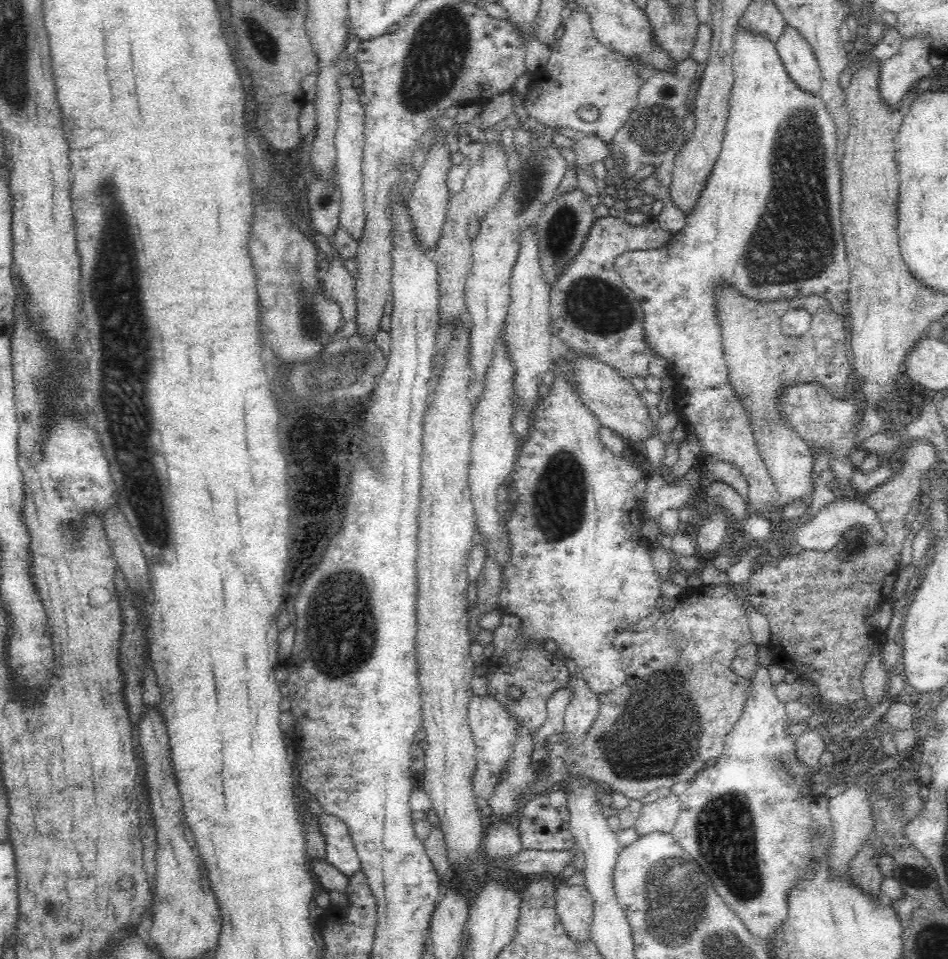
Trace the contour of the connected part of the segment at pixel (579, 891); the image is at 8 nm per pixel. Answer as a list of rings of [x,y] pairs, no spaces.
[[[558,879],[555,901],[558,916],[568,937],[578,943],[591,940],[594,901],[586,885],[568,886],[565,880]]]

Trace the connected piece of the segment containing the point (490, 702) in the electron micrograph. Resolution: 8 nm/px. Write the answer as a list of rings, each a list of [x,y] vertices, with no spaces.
[[[490,694],[470,696],[470,704],[468,704],[468,726],[472,732],[474,739],[474,747],[476,747],[476,770],[472,776],[472,789],[475,794],[488,801],[488,798],[494,794],[494,788],[500,780],[504,766],[510,760],[512,754],[512,742],[517,738],[516,719],[508,716],[508,711],[500,705],[496,697]]]

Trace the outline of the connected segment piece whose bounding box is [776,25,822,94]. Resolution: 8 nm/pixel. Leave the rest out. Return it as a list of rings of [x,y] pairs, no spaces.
[[[785,27],[776,43],[776,51],[795,83],[810,94],[819,94],[822,80],[819,64],[812,47],[796,28]]]

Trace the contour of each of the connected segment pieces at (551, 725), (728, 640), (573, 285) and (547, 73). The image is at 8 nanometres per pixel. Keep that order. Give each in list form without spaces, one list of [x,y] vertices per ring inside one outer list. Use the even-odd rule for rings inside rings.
[[[567,687],[552,693],[547,700],[547,719],[543,722],[542,728],[534,732],[534,743],[545,741],[551,735],[562,732],[565,710],[571,698],[571,690]]]
[[[729,583],[724,584],[724,586],[701,585],[697,588],[691,588],[677,596],[680,600],[677,606],[674,606],[671,611],[663,612],[660,618],[644,631],[637,632],[630,629],[618,630],[613,640],[613,645],[620,653],[624,670],[627,673],[625,683],[610,692],[597,695],[600,701],[598,716],[594,719],[588,736],[586,736],[578,747],[566,748],[560,744],[560,742],[547,746],[547,755],[544,755],[544,762],[534,763],[534,771],[536,771],[534,780],[532,780],[530,786],[520,794],[520,800],[524,802],[532,795],[550,792],[557,785],[561,785],[568,775],[572,774],[588,777],[598,782],[599,785],[608,787],[613,792],[622,792],[629,800],[640,800],[648,796],[650,792],[658,790],[658,788],[670,788],[673,784],[682,781],[689,782],[696,776],[699,770],[702,770],[702,768],[706,766],[706,762],[708,762],[710,758],[718,758],[724,750],[724,741],[727,739],[727,735],[735,728],[735,724],[739,721],[740,716],[742,716],[741,712],[744,710],[744,704],[746,704],[746,692],[750,690],[750,681],[732,672],[732,660],[734,660],[736,652],[738,652],[744,644],[750,644],[750,642],[752,642],[752,632],[750,631],[750,624],[746,617],[746,609],[744,609],[741,600],[739,600],[735,592],[733,592],[733,587],[733,584]]]
[[[596,217],[582,250],[551,286],[549,313],[553,334],[564,340],[573,354],[597,358],[616,369],[628,382],[631,377],[648,376],[649,362],[657,356],[645,341],[640,301],[616,272],[615,260],[628,251],[664,248],[672,235],[662,229],[656,218],[632,226],[620,217]]]
[[[583,8],[572,12],[562,25],[564,35],[551,49],[548,63],[531,74],[524,109],[528,116],[548,127],[572,128],[585,136],[597,136],[606,142],[612,141],[617,130],[637,106],[640,87],[653,72],[636,72],[630,58],[622,53],[608,51],[596,39],[590,16]],[[583,106],[596,106],[600,111],[597,122],[585,122],[578,116],[578,110]]]

